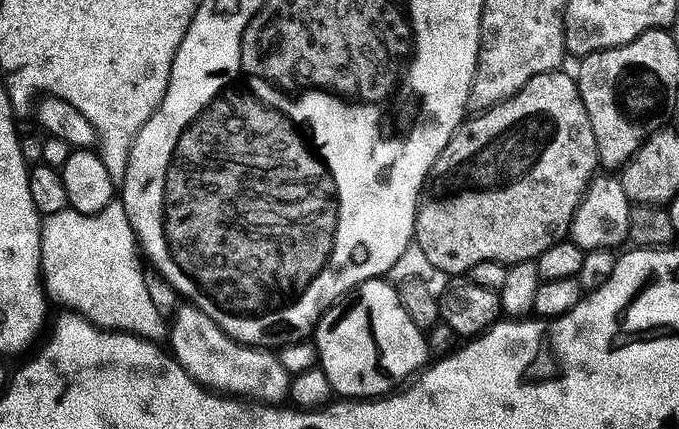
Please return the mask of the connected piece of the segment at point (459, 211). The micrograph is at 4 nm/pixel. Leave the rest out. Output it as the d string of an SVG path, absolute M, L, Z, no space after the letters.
M564 70L536 76L521 92L514 94L514 98L494 106L489 112L482 112L465 119L454 134L454 138L450 138L447 150L441 152L438 162L432 168L431 175L433 181L448 180L448 200L444 196L436 196L433 200L425 199L421 203L416 212L415 247L420 248L422 254L426 254L426 258L430 258L430 263L448 278L467 277L474 270L474 266L478 266L482 262L498 262L511 266L537 261L542 254L546 254L546 250L550 250L550 246L558 246L569 239L574 214L578 210L582 198L587 194L588 187L596 179L600 167L600 151L598 142L594 138L594 126L590 126L590 114L586 114L586 106L582 102L577 77L575 75L567 76Z

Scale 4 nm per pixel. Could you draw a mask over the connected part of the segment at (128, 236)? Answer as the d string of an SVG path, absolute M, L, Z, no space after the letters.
M123 203L112 204L97 216L87 216L69 210L62 214L43 217L42 262L47 295L70 307L67 309L91 321L97 328L126 332L152 343L161 343L167 339L168 324L167 321L160 318L151 295L149 295L142 249Z

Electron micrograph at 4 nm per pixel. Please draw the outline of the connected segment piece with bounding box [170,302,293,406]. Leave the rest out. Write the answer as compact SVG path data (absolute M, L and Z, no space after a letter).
M184 302L179 305L176 316L170 321L171 342L171 355L176 357L182 370L209 392L273 406L283 405L289 399L293 377L286 366L282 366L275 351L240 344L222 331L214 318L206 318L206 314L193 304Z

